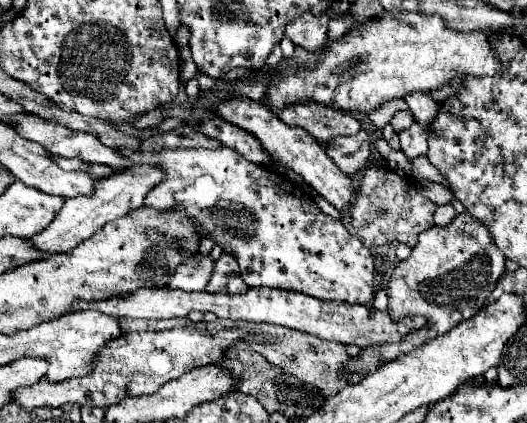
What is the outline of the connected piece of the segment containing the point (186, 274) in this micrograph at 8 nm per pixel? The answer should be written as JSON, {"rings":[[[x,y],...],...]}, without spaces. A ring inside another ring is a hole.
{"rings":[[[206,255],[202,259],[194,259],[190,263],[178,265],[170,279],[170,289],[182,291],[204,291],[214,271],[214,261]]]}

